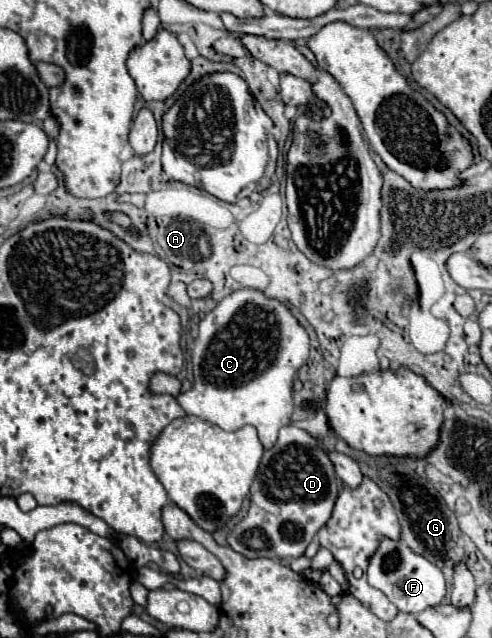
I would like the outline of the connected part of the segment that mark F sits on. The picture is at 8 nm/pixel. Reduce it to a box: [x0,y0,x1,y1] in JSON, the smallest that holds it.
[366,537,446,617]

